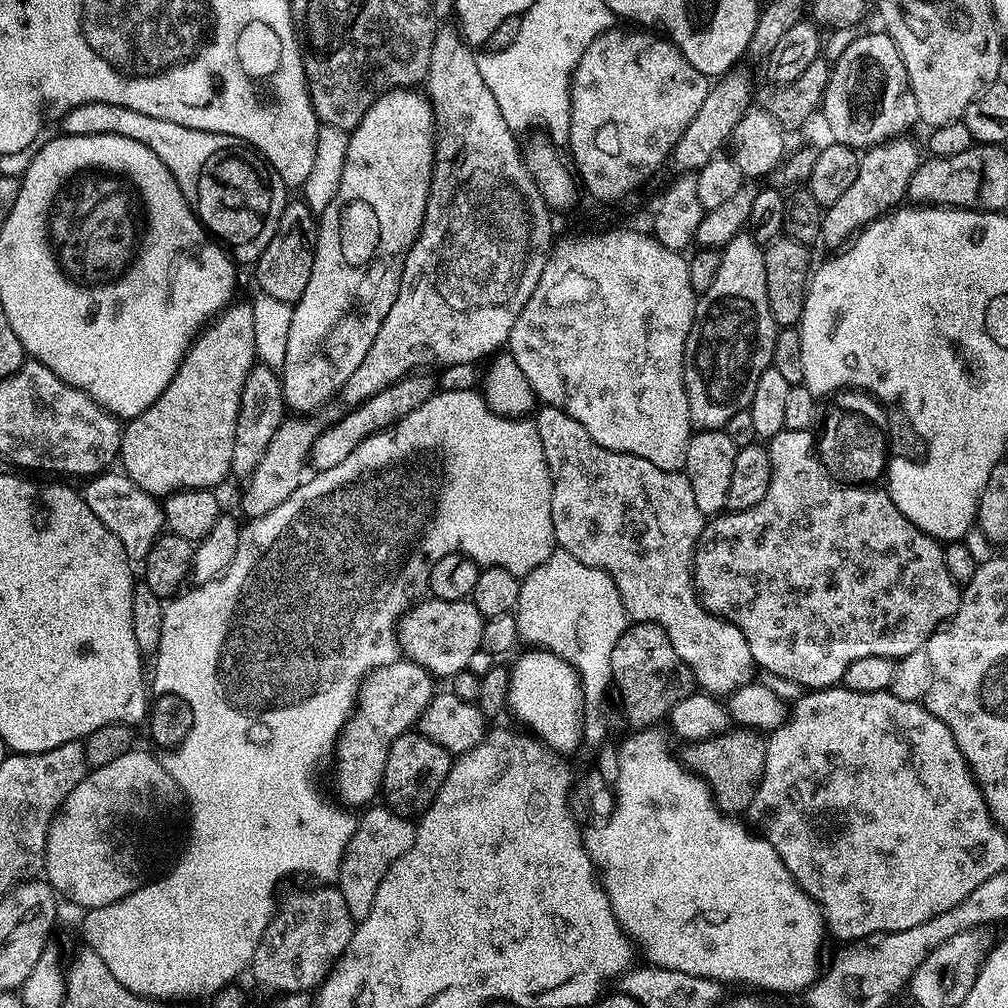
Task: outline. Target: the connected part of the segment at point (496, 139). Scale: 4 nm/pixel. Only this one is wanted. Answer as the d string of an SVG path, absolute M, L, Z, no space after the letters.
M441 27L436 33L434 44L430 50L430 66L426 77L426 94L430 99L432 112L436 121L438 137L436 139L436 163L432 168L432 182L428 191L428 202L424 211L424 224L412 244L407 256L404 257L404 269L398 286L398 294L394 298L394 306L390 306L390 314L382 322L370 350L366 350L366 358L362 358L362 366L350 374L350 378L344 383L342 397L348 406L355 406L378 394L378 390L386 390L394 382L398 382L403 376L413 375L417 370L424 370L427 364L445 366L454 363L470 363L475 365L482 356L491 357L508 343L510 330L514 330L514 322L518 322L518 314L522 314L522 306L534 294L534 286L538 286L538 278L542 278L542 270L548 261L548 255L552 253L554 235L552 236L553 213L548 203L542 198L534 178L528 173L528 165L525 164L521 145L516 145L517 133L502 118L502 110L498 110L498 102L494 102L494 94L486 86L482 78L482 70L478 70L476 61L477 53L469 45L464 43L463 36L455 27Z

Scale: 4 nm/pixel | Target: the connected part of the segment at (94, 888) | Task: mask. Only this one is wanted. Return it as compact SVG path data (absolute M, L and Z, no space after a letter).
M133 750L122 754L122 758L117 758L115 762L110 762L110 766L91 769L82 782L70 790L64 805L53 816L52 825L48 827L43 867L48 883L61 897L69 896L83 910L110 906L131 892L138 891L146 880L144 871L148 868L152 843L164 819L181 800L182 793L172 775L164 769L159 759L155 760L148 752Z

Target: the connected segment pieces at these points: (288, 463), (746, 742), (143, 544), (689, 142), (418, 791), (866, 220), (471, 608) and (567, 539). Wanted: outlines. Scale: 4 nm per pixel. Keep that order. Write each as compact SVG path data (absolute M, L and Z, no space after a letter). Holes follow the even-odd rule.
M292 418L285 419L284 423L274 434L274 438L270 442L270 446L266 450L266 454L262 454L262 462L258 462L258 466L252 471L248 489L244 492L244 497L240 500L240 508L248 515L248 518L255 518L258 516L265 516L270 510L277 508L287 496L296 488L299 488L302 483L302 475L300 471L303 470L304 464L309 463L312 455L312 444L315 443L317 436L322 431L322 424L318 421L312 420L309 424L303 424L300 420L292 420Z
M735 731L712 736L709 740L697 739L687 745L686 752L687 765L711 788L717 807L726 814L743 813L752 805L766 762L765 737L759 731Z
M105 470L89 479L82 495L86 506L94 510L94 518L118 538L122 550L126 550L128 559L133 562L143 561L148 551L154 546L156 537L165 531L164 509L161 501L148 492L143 492L123 471Z
M731 70L724 73L709 87L706 94L706 102L702 102L702 107L698 114L694 114L694 122L686 126L682 138L674 146L670 160L680 167L679 171L684 174L695 173L706 162L710 162L732 138L734 126L738 126L738 118L746 114L754 104L754 87L752 80L744 72Z
M409 730L390 746L386 758L382 800L394 814L409 818L419 817L432 804L446 774L452 769L453 753L447 752L438 742L421 736L419 731Z
M893 138L882 144L876 144L860 156L858 174L846 194L834 202L824 214L820 240L828 248L839 249L847 245L861 230L874 223L882 216L887 216L907 197L910 178L921 164L922 156L908 138ZM896 204L896 205L895 205ZM840 244L840 245L839 245Z
M424 598L412 605L398 620L398 643L401 653L433 677L451 678L465 671L470 657L481 651L485 617L478 607L466 600Z
M541 407L535 413L534 423L538 430L538 438L542 438L542 450L546 454L546 462L553 479L550 514L552 515L552 525L554 526L557 545L563 551L574 554L574 558L578 558L578 562L586 562L586 566L594 566L598 570L610 574L614 586L618 586L620 601L624 603L624 608L628 612L629 617L636 622L662 626L662 630L666 630L666 638L670 638L674 651L678 653L678 658L682 658L682 662L686 662L686 666L691 670L697 685L705 693L711 694L716 698L721 698L720 696L728 698L732 693L738 691L740 687L753 683L754 676L752 676L752 672L754 673L754 665L752 663L752 655L750 654L750 646L746 646L746 638L742 638L742 630L738 630L738 626L734 626L730 621L722 620L713 612L705 610L701 606L700 600L696 597L696 588L692 584L692 554L696 550L696 543L700 541L700 532L705 526L706 518L702 514L702 510L698 510L698 505L694 502L694 490L690 490L690 482L683 471L667 472L658 466L654 466L654 462L646 462L646 458L638 458L634 454L615 452L606 446L598 446L598 442L594 442L594 438L590 438L590 434L586 434L582 422L570 418L565 412L557 408Z

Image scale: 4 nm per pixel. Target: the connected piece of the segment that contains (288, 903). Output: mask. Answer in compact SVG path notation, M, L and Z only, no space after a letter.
M322 886L326 888L308 888L305 892L292 892L284 901L279 901L278 907L275 909L272 921L266 926L266 930L262 934L262 938L258 942L258 946L254 950L254 958L250 965L250 973L256 980L264 980L264 984L268 988L273 988L273 993L283 994L285 992L306 992L315 989L317 986L324 983L324 977L328 975L333 964L340 959L340 956L346 950L346 946L350 942L354 931L354 921L350 910L346 910L346 898L342 898L339 887Z

